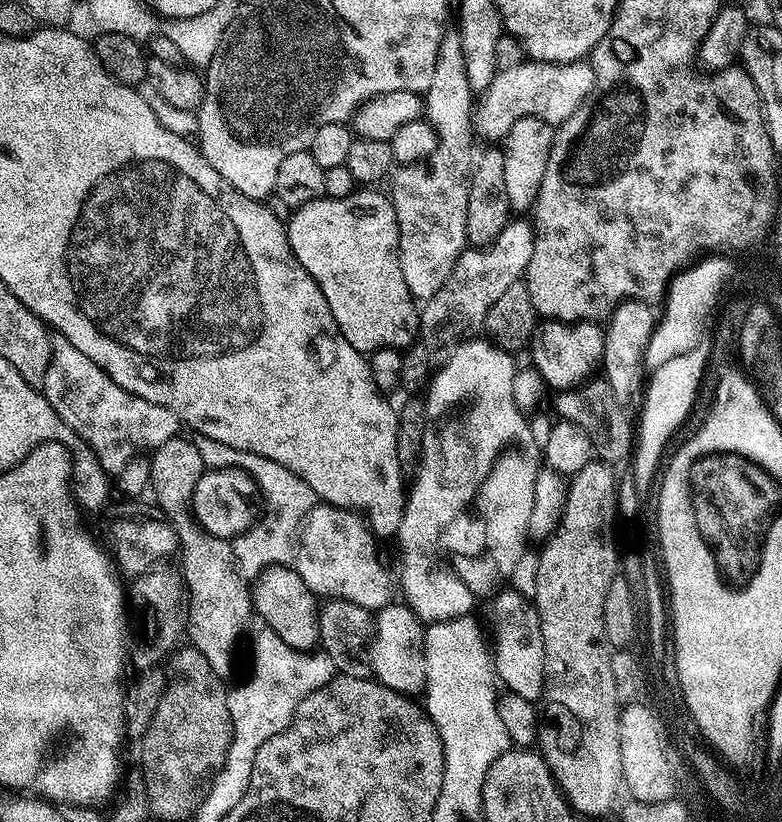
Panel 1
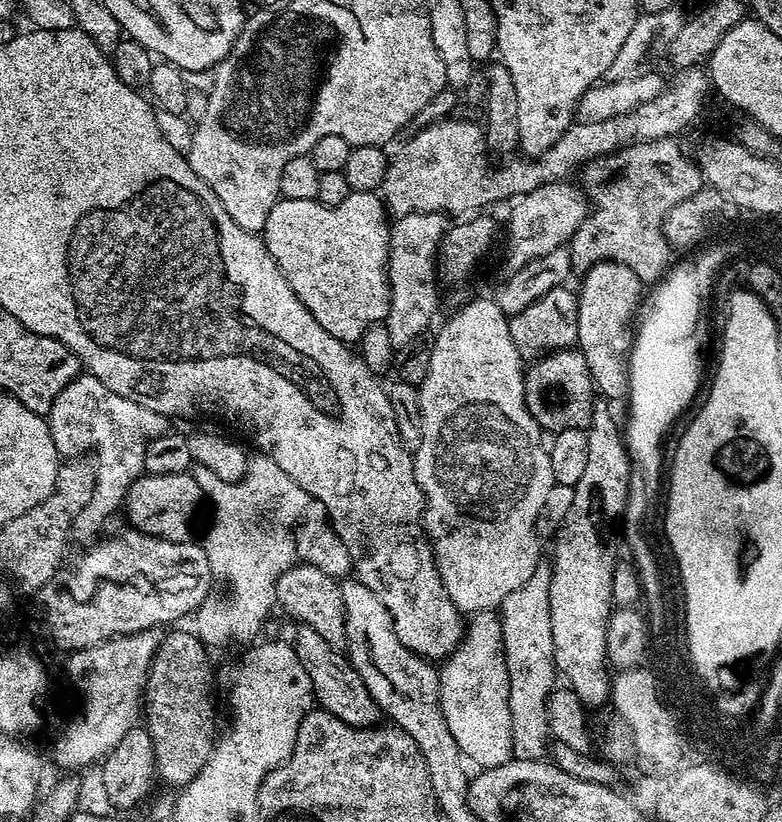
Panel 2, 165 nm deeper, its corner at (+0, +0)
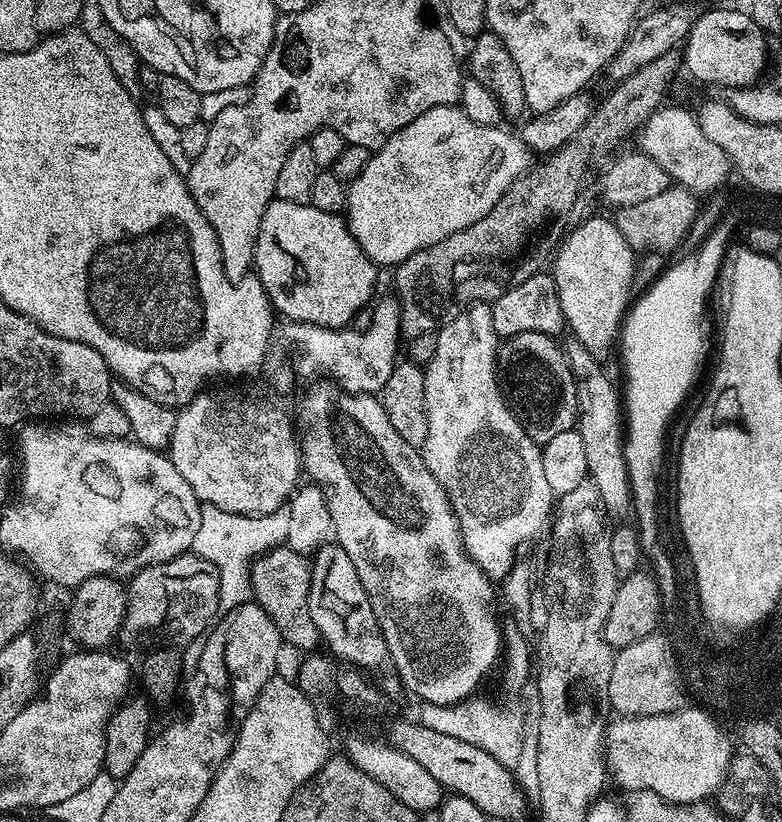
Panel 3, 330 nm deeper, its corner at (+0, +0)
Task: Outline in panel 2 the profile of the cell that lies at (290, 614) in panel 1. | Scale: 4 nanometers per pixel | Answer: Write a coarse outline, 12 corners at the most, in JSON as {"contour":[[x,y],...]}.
{"contour":[[310,625],[290,643],[314,700],[355,728],[382,713],[352,661]]}

